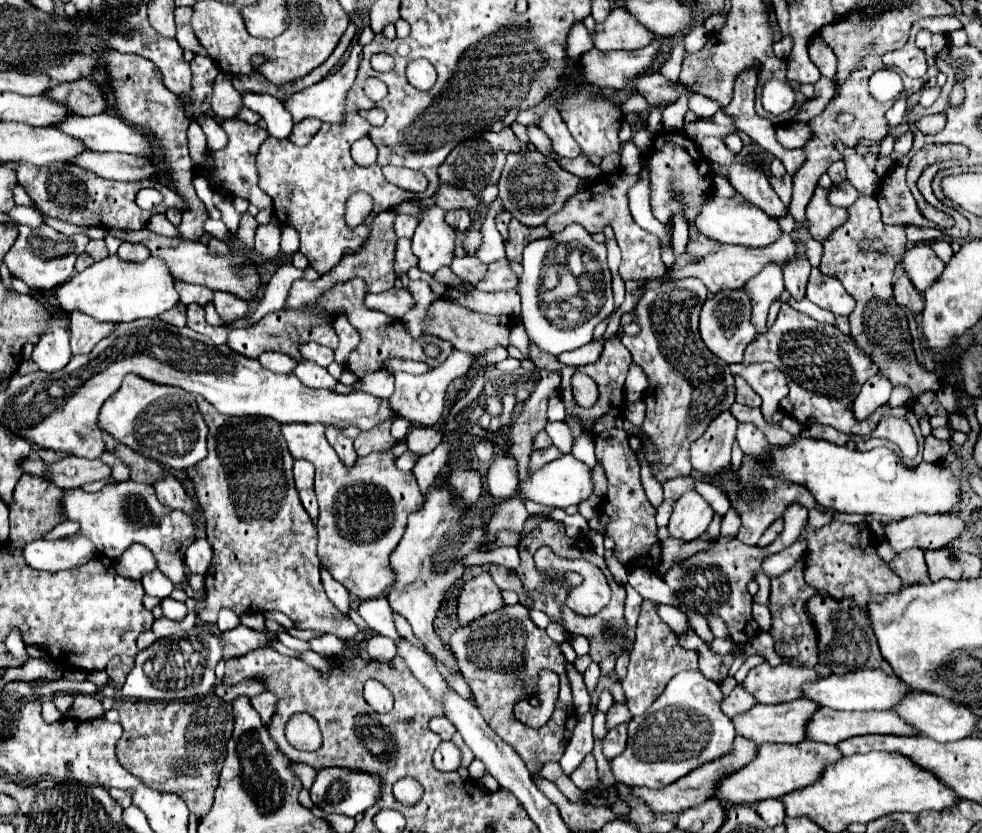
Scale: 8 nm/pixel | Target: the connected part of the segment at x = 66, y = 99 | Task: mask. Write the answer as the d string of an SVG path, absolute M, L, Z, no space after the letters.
M90 79L58 83L46 95L52 97L52 101L68 107L72 113L78 113L78 115L96 115L106 109L106 103L98 85Z

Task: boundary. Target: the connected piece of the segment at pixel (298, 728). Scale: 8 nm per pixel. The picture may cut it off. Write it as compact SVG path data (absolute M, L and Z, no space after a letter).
M294 714L286 724L286 739L298 750L316 751L322 744L322 734L317 721L310 715Z

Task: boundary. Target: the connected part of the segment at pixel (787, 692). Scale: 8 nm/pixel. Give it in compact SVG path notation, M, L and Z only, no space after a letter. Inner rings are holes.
M762 663L750 669L740 685L748 689L758 703L786 703L800 697L800 685L804 681L816 681L818 677L820 675L808 667L790 667L786 663L772 667Z

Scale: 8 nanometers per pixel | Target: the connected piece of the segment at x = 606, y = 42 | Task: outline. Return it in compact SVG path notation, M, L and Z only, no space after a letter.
M614 7L606 21L596 23L596 31L592 33L594 47L600 51L616 51L616 49L642 49L646 47L654 35L642 27L628 11L622 7Z

